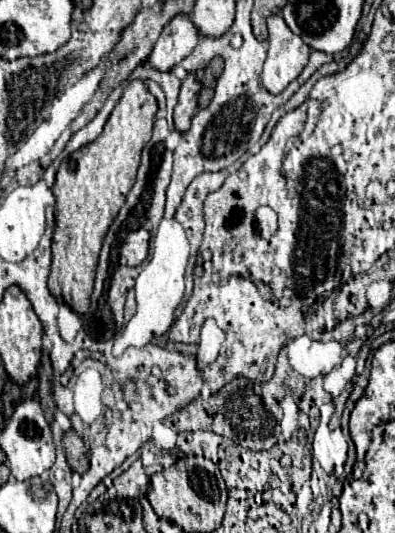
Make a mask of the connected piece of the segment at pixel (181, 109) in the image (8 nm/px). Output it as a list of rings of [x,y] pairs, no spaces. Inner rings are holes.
[[[188,73],[188,77],[180,85],[180,97],[178,105],[174,107],[174,125],[178,131],[188,131],[190,119],[198,109],[198,93],[200,93],[200,81],[194,73]]]

